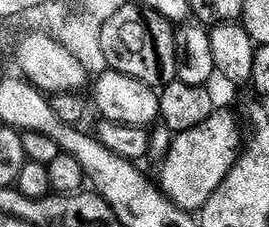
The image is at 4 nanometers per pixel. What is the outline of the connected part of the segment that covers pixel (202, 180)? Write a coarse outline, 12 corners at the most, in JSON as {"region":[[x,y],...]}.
{"region":[[229,113],[180,130],[159,188],[201,211],[243,143]]}

